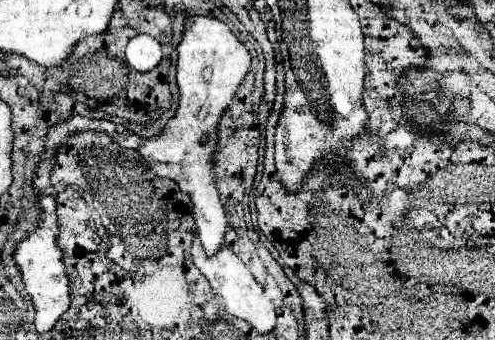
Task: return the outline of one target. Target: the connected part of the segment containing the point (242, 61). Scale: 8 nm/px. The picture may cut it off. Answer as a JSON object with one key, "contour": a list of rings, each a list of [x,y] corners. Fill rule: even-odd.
{"contour":[[[186,16],[184,32],[176,50],[176,80],[180,90],[176,114],[168,120],[166,128],[152,138],[142,138],[136,132],[122,130],[120,144],[136,148],[158,176],[172,178],[184,194],[214,194],[212,148],[218,138],[218,118],[246,76],[250,68],[250,54],[236,34],[222,20],[212,16]]]}

